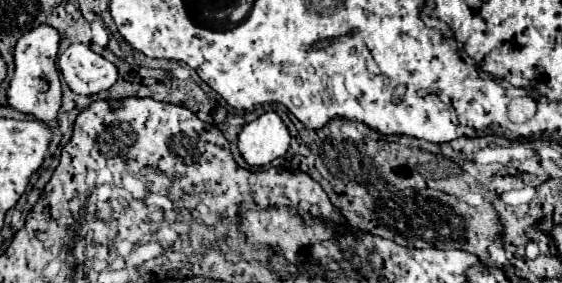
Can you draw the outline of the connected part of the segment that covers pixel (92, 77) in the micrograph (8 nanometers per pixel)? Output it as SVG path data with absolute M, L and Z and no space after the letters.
M83 43L67 47L59 57L59 71L71 91L79 95L97 95L117 81L117 67Z

